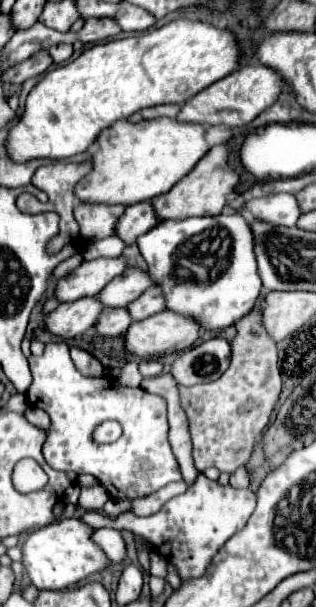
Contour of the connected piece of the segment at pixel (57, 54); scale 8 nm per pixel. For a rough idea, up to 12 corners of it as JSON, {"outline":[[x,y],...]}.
{"outline":[[70,44],[50,48],[54,64],[62,64],[72,56]]}

